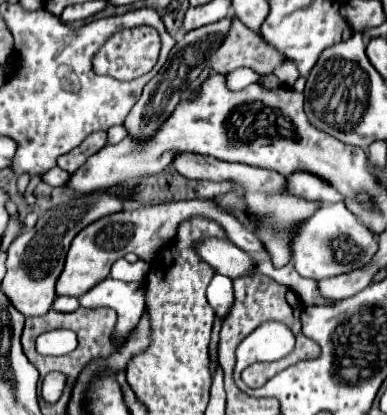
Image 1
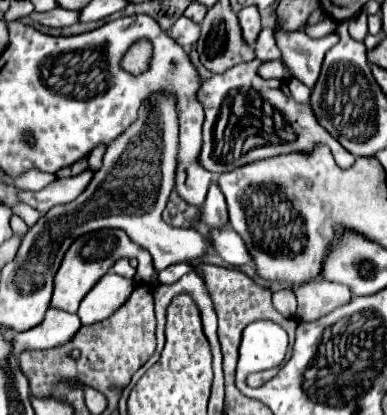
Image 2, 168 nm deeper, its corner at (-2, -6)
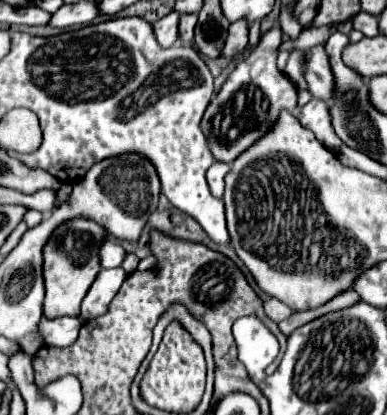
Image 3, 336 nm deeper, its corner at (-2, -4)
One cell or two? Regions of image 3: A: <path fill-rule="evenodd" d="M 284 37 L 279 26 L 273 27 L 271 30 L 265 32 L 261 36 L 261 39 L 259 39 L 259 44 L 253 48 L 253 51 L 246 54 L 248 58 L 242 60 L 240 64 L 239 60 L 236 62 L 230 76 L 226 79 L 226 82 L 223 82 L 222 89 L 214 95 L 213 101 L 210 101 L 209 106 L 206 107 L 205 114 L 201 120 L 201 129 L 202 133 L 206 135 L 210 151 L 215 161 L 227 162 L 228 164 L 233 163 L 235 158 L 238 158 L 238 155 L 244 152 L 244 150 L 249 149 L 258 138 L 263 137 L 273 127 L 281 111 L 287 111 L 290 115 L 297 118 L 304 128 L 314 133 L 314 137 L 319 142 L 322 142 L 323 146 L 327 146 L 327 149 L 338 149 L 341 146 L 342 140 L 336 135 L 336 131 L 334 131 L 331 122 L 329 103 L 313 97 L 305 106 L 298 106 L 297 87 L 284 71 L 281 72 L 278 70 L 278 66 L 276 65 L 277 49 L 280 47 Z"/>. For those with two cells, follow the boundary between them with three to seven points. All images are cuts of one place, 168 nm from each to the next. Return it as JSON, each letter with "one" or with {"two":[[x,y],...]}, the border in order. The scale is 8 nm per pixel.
{"A":"one"}

